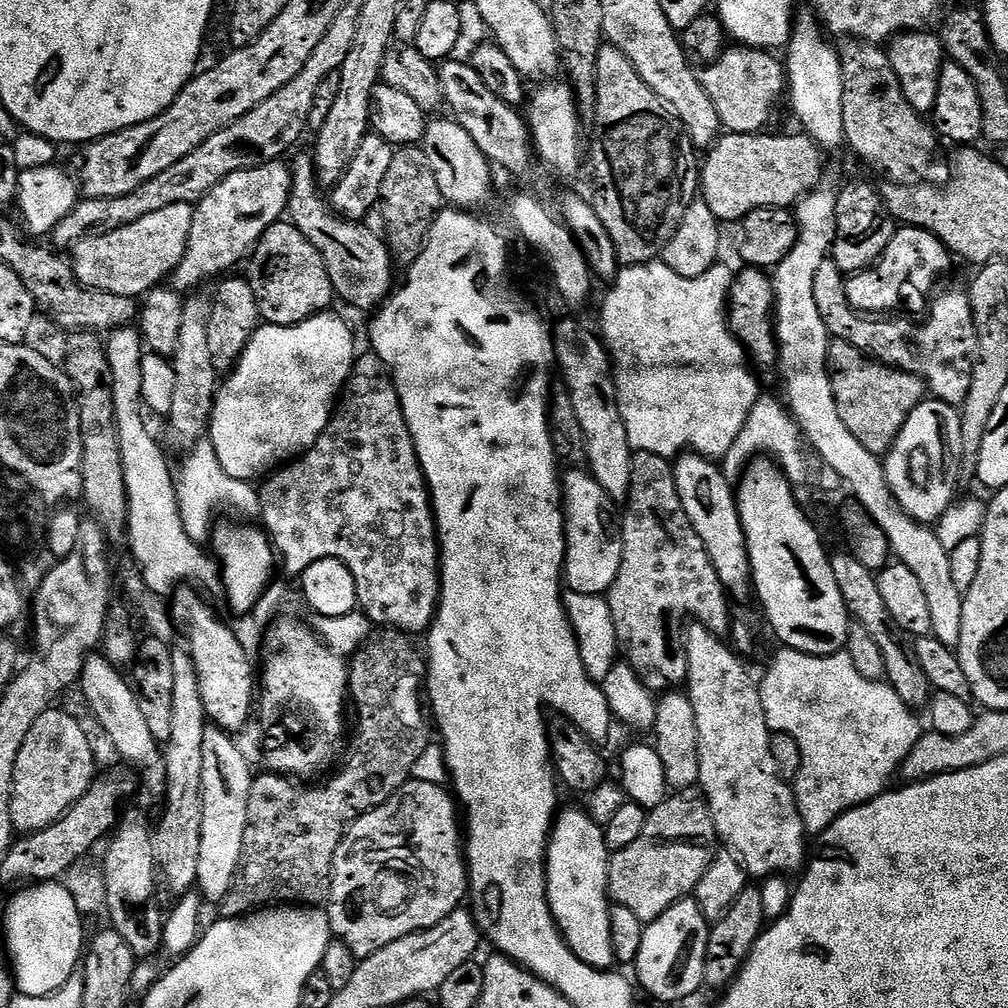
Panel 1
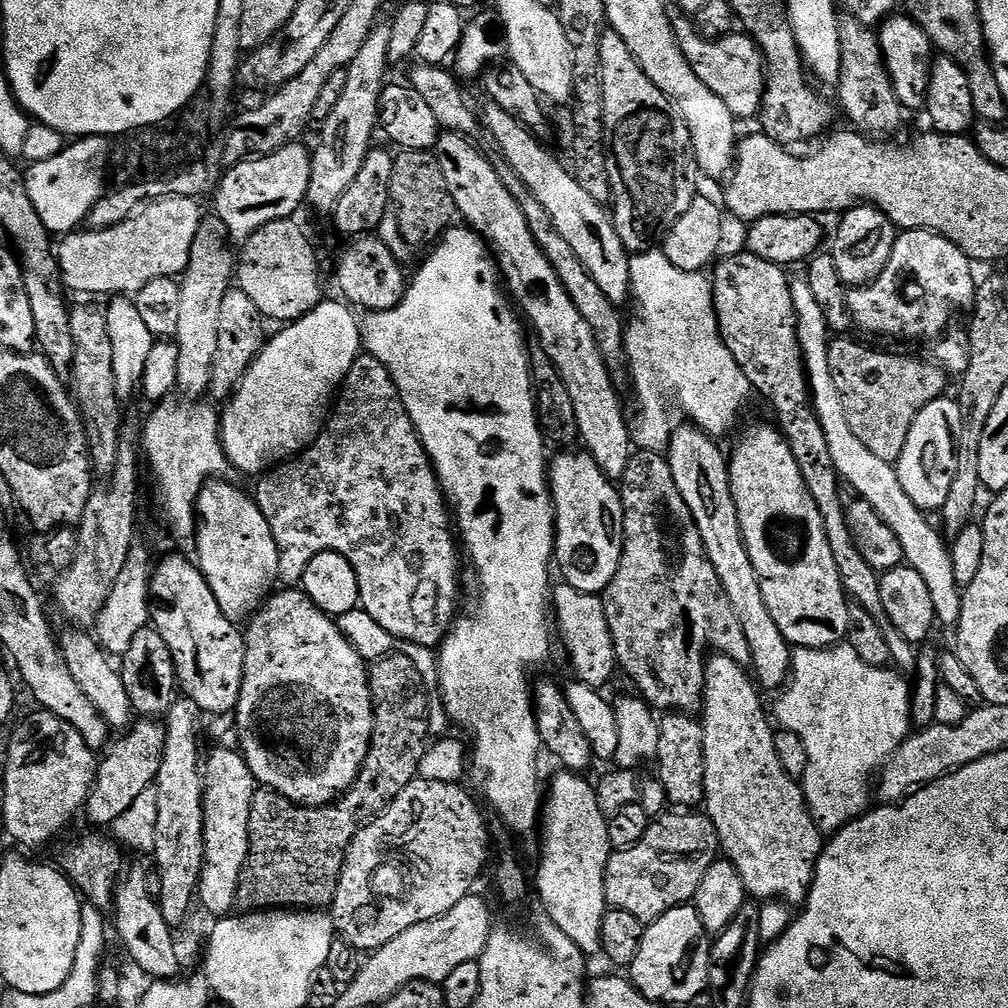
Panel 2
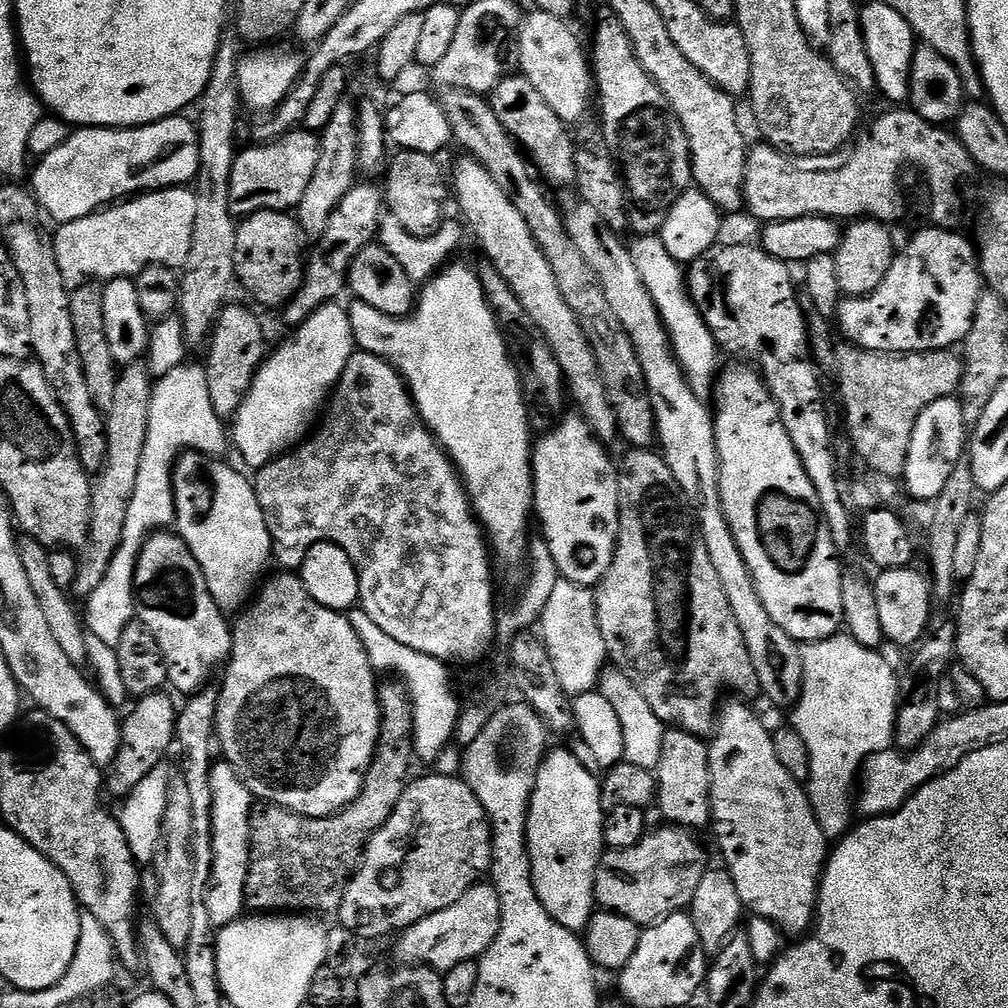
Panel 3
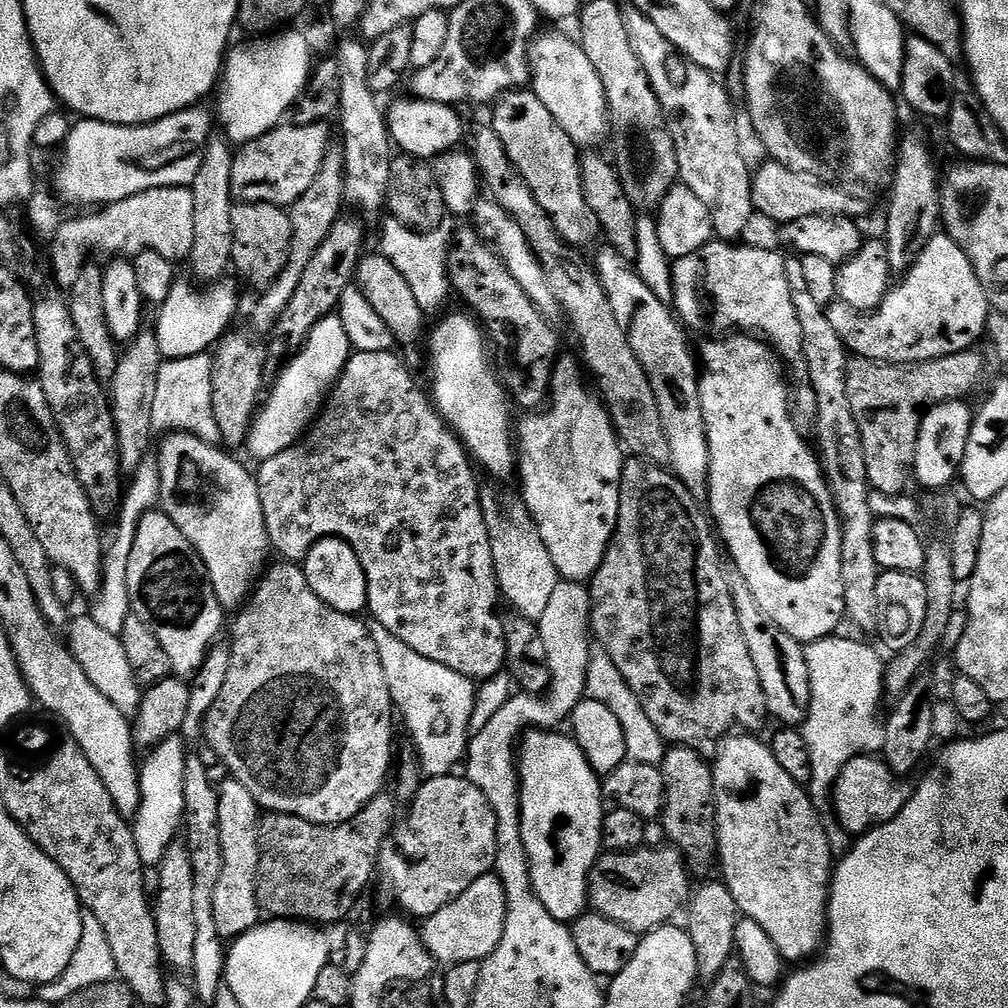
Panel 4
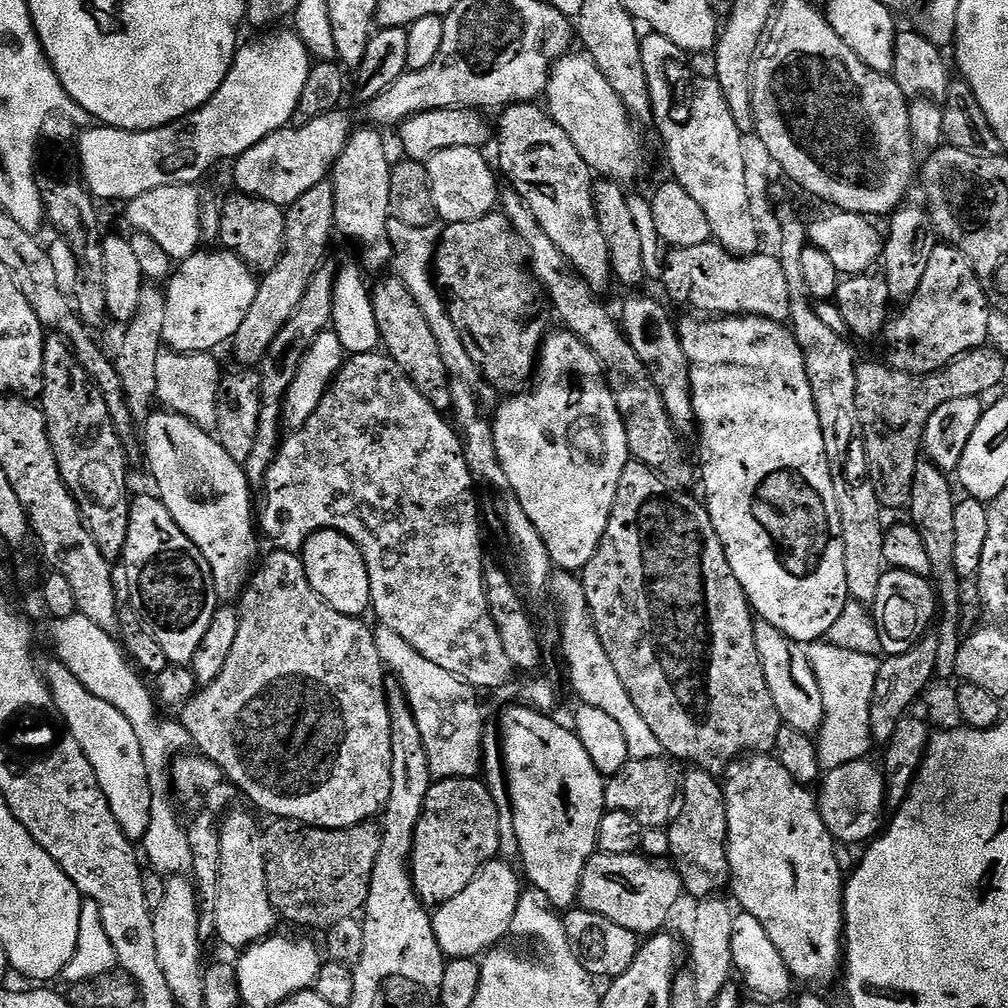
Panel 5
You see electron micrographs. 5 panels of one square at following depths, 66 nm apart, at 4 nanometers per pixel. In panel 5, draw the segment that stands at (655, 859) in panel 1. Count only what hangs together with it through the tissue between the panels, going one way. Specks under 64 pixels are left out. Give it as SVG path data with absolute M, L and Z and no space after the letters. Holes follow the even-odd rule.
M597 851L582 870L576 898L579 907L602 914L602 918L610 918L610 922L647 938L663 929L660 927L671 918L683 892L683 882L675 867L668 865L667 868L664 862L657 862L643 854Z

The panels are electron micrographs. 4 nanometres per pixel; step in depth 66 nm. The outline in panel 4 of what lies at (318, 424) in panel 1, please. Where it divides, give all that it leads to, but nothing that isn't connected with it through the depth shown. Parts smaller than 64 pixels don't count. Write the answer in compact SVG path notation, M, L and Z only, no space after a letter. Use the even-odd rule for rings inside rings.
M333 314L322 318L314 330L310 330L310 336L305 344L300 347L299 352L283 365L280 377L276 380L276 385L267 393L262 407L257 411L252 422L252 428L248 432L248 442L246 452L256 459L256 462L263 462L282 454L290 446L299 444L302 437L307 433L310 425L315 421L319 411L324 407L325 399L332 391L332 385L340 379L344 372L344 367L348 357L352 355L354 349L350 338L346 338L346 328L342 326L339 315Z

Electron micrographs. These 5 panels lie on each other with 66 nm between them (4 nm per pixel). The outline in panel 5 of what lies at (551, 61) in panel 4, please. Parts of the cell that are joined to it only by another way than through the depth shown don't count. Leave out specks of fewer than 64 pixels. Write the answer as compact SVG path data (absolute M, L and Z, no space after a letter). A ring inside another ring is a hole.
M586 54L557 60L549 73L548 113L569 134L589 169L599 177L630 184L640 170L642 146L633 119L597 64Z

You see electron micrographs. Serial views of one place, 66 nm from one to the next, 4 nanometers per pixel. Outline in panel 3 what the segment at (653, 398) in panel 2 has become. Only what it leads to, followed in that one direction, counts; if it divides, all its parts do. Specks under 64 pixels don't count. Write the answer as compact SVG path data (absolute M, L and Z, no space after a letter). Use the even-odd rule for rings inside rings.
M659 235L636 236L633 241L630 251L634 258L634 266L638 266L638 274L642 276L642 282L664 323L664 329L668 332L676 361L682 366L684 377L688 380L693 394L701 398L707 397L707 392L709 395L713 391L718 380L721 353L712 337L712 331L708 329L696 309L696 304L688 295L685 269L666 252Z

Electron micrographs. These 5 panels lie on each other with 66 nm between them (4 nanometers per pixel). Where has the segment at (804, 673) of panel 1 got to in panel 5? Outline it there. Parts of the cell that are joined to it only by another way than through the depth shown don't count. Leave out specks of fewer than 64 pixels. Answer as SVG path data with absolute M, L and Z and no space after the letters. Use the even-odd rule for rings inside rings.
M817 642L805 647L804 653L818 678L822 690L824 721L816 740L821 769L846 766L846 762L865 759L874 748L870 730L870 698L874 682L878 682L880 660L870 654L854 654L827 642Z

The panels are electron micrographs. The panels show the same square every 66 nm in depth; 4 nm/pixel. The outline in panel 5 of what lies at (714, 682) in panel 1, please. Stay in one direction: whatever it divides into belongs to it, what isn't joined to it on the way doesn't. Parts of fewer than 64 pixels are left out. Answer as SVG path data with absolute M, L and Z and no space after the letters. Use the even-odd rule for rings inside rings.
M748 754L739 760L733 760L728 765L727 776L728 781L723 781L723 789L726 804L726 821L729 823L728 828L728 860L729 860L729 877L730 891L732 890L731 899L746 914L754 914L754 918L758 918L758 922L762 922L762 926L766 929L766 934L770 934L770 942L774 942L774 947L778 949L778 954L782 954L782 962L786 962L786 966L790 970L790 974L797 981L800 980L804 984L832 984L842 972L842 961L844 958L844 886L846 883L846 872L840 869L840 860L836 857L836 848L838 842L830 834L830 830L826 830L826 822L822 822L822 814L820 813L820 805L817 797L812 796L807 787L798 782L794 782L794 778L790 778L790 774L786 774L786 769L780 765L771 755L768 754Z

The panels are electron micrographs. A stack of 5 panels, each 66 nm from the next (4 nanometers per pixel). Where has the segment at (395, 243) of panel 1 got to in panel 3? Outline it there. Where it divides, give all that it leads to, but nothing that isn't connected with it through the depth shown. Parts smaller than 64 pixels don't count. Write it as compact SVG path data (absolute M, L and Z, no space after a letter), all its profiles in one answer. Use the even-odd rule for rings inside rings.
M400 150L391 157L386 169L387 211L412 235L429 236L445 219L444 207L450 204L450 184L438 161L430 154Z

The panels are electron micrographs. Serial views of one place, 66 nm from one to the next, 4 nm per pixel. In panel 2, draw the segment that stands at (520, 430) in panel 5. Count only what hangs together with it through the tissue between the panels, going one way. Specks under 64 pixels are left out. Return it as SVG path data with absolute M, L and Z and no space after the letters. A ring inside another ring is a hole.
M564 450L559 454L553 455L550 460L548 469L548 486L552 489L552 508L556 512L556 550L554 553L554 564L562 575L563 583L574 586L574 590L582 590L583 592L595 592L603 594L610 586L610 582L614 578L614 574L618 574L618 562L622 558L622 550L624 549L624 507L620 501L619 487L613 481L609 480L606 474L602 474L602 470L598 466L598 462L594 462L594 458L588 455L587 451Z

